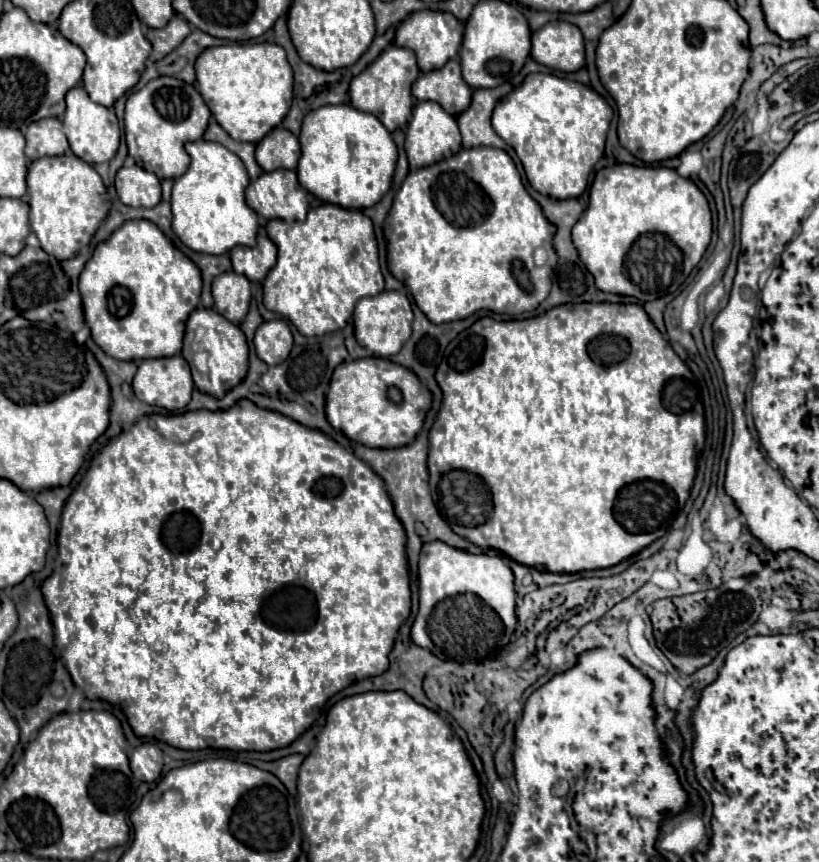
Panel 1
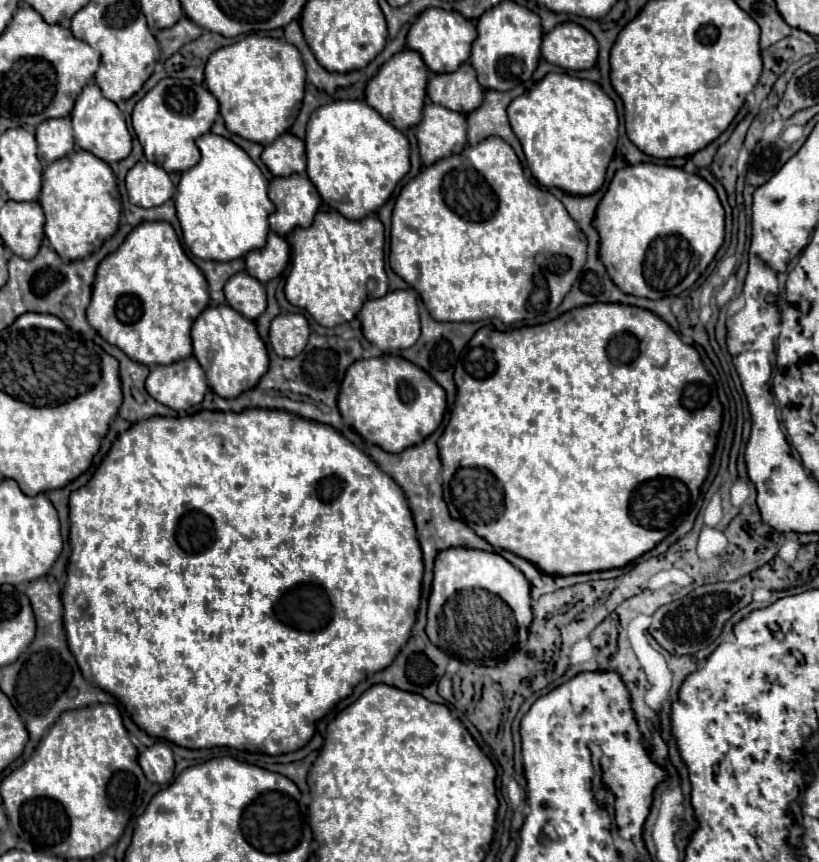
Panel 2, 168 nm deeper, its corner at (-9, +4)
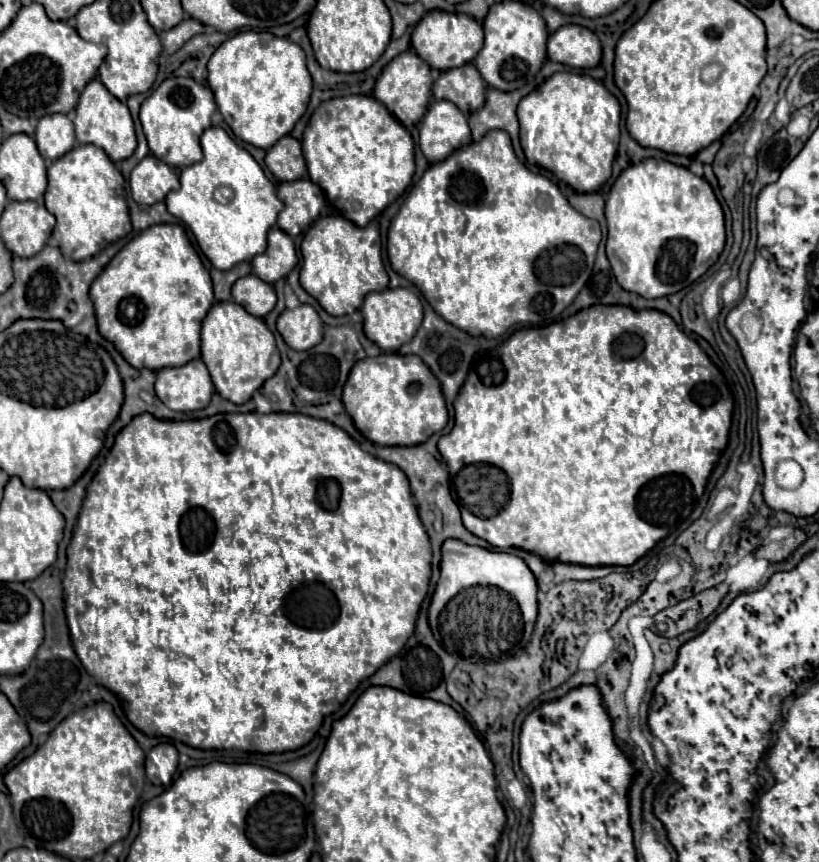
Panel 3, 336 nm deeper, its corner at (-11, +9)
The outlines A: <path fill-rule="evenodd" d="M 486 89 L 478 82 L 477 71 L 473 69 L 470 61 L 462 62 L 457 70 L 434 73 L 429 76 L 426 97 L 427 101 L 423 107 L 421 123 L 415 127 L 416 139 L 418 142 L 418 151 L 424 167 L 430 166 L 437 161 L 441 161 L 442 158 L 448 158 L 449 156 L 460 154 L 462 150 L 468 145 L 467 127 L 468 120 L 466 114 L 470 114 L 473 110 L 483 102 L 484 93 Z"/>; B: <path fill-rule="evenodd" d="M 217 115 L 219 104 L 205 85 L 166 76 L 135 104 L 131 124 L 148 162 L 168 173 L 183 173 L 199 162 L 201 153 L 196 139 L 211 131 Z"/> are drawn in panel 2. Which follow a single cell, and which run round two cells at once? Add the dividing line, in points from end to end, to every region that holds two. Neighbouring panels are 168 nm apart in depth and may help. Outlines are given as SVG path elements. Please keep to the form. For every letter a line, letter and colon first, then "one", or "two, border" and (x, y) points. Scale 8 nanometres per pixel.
A: two, border (428, 101), (439, 103), (465, 115)
B: one

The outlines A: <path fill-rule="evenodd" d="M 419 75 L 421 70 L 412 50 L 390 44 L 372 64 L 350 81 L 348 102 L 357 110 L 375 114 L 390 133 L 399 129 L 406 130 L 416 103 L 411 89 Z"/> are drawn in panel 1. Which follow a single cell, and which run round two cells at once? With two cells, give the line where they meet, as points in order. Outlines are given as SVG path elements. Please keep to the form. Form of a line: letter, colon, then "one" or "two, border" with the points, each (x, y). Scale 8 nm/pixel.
A: one

